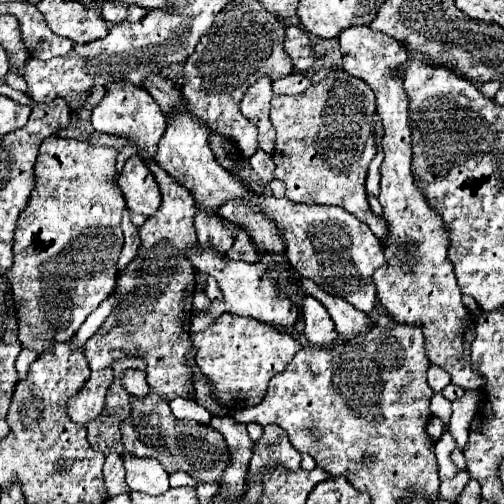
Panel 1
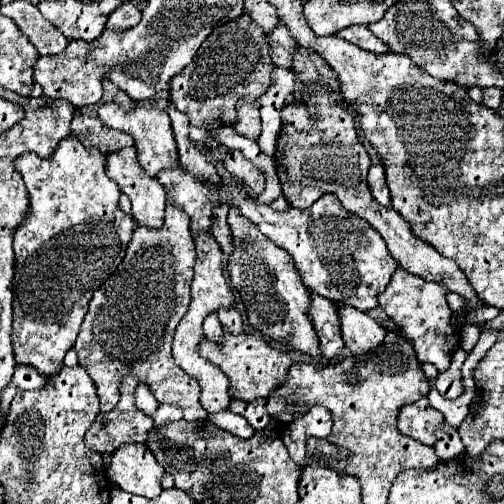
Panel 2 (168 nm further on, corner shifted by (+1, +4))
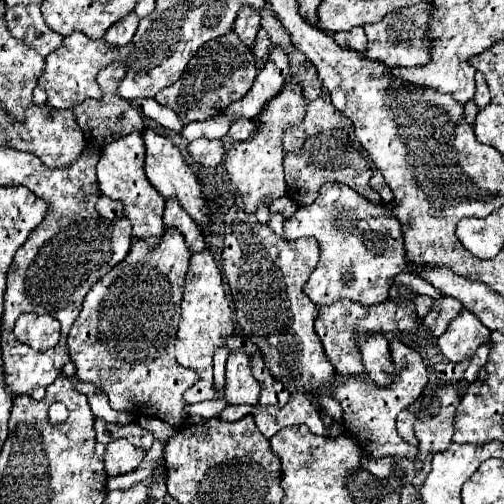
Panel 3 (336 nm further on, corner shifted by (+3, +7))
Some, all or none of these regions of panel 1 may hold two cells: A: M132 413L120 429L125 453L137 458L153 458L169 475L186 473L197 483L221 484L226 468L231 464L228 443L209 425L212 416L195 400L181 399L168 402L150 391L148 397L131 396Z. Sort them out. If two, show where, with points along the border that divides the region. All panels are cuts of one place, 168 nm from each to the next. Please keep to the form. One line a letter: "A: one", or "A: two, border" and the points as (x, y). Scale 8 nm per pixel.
A: two, border (169, 402), (169, 408), (176, 417), (180, 419), (193, 419), (208, 425)

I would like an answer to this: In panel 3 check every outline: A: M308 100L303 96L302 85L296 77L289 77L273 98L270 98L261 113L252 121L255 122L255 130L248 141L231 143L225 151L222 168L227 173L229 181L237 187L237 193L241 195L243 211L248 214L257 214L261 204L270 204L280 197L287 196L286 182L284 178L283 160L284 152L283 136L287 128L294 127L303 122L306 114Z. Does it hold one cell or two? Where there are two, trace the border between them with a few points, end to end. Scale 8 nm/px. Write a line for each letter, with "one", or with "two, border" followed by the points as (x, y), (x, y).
A: one

